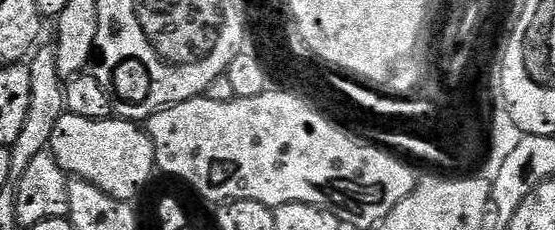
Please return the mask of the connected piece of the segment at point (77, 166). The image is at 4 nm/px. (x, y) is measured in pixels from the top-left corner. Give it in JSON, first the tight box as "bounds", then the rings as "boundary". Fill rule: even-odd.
{"bounds":[47,111,155,202],"boundary":[[[65,111],[55,123],[47,149],[70,178],[91,183],[120,201],[132,202],[133,196],[155,174],[153,144],[148,132],[140,124],[124,119],[96,121]]]}

